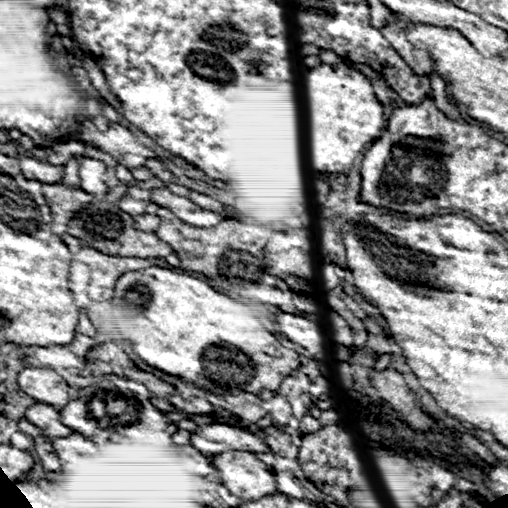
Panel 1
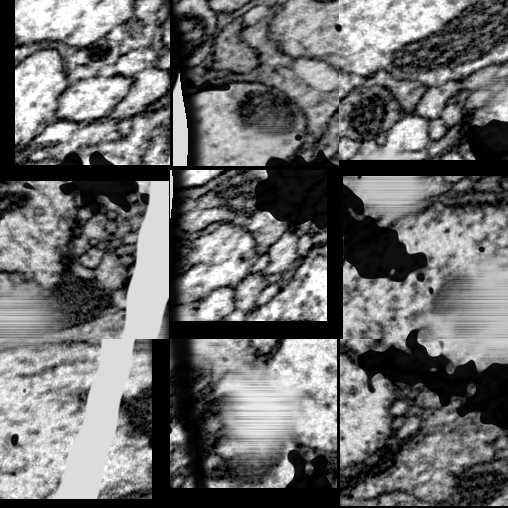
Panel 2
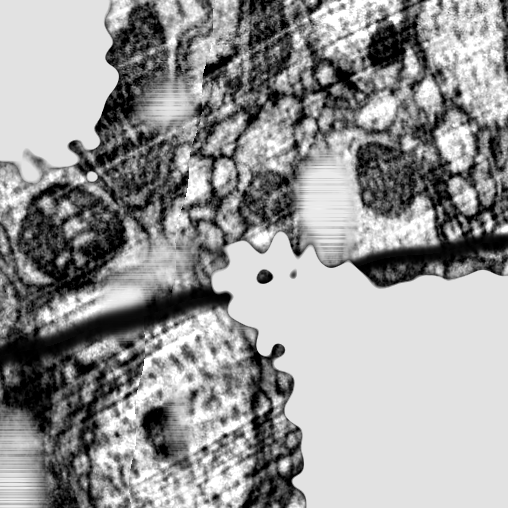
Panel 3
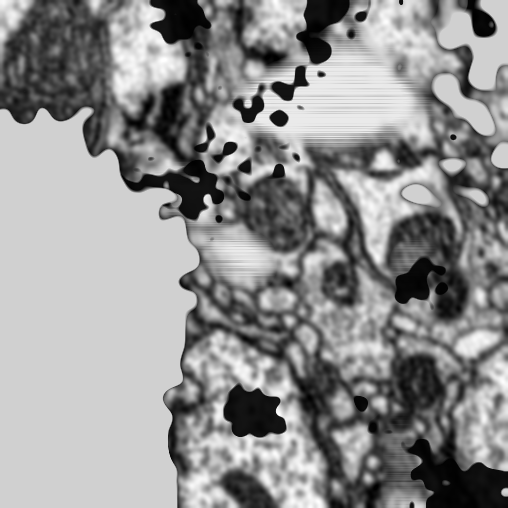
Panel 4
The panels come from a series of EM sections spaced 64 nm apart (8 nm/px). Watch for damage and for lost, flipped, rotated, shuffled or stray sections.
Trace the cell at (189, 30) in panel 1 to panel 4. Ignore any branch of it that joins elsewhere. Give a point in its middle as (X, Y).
(253, 483)

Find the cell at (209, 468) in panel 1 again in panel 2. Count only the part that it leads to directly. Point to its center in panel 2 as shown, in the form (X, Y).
(137, 60)

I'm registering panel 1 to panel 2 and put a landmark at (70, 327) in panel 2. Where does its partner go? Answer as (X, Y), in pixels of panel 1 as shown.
(389, 402)

